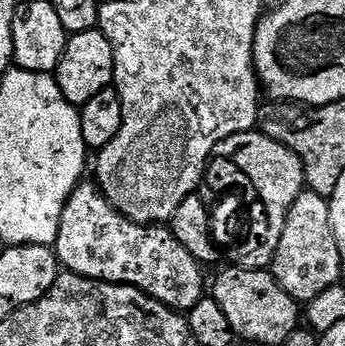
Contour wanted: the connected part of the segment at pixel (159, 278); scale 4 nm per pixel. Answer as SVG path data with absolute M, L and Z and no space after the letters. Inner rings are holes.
M81 181L74 189L74 193L70 193L70 197L66 201L66 209L62 209L62 221L58 225L58 237L54 244L56 258L59 266L64 271L72 271L75 275L81 275L87 279L101 279L104 283L125 283L127 287L136 287L142 293L146 293L150 297L157 299L162 305L171 307L172 310L186 313L190 309L194 309L194 305L198 305L200 299L206 295L206 279L204 283L205 268L194 257L190 257L190 253L186 253L186 249L179 243L178 237L174 237L174 233L167 226L157 225L155 223L135 223L130 221L122 213L118 213L114 209L114 205L110 205L110 201L101 193L99 187L92 181Z

